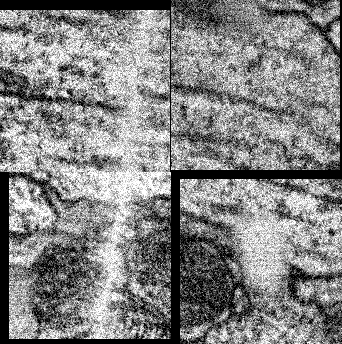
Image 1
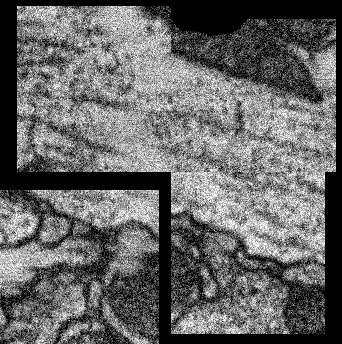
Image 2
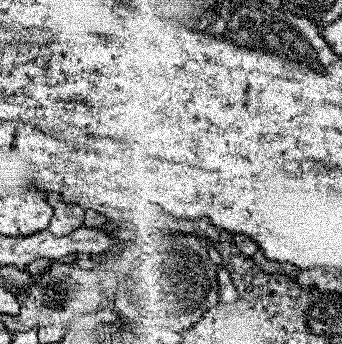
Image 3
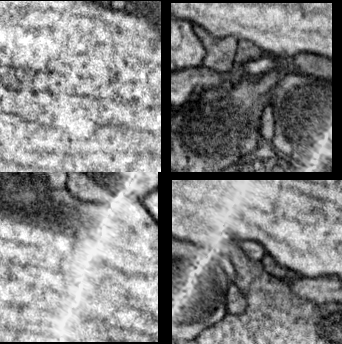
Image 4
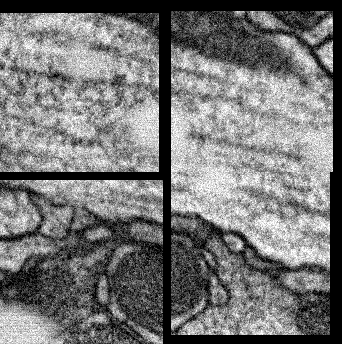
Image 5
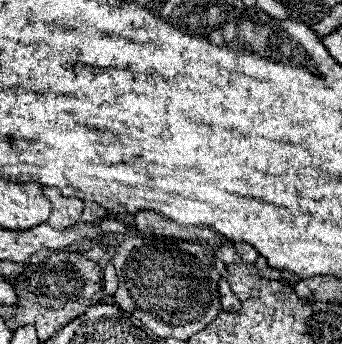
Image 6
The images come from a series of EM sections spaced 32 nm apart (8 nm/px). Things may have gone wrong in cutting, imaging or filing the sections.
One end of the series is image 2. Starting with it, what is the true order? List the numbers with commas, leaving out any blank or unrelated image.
2, 3, 6, 5, 4, 1

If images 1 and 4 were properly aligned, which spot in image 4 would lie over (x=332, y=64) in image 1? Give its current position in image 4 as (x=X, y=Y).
(x=152, y=235)

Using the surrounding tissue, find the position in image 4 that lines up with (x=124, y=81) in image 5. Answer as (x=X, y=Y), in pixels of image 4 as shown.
(x=120, y=78)

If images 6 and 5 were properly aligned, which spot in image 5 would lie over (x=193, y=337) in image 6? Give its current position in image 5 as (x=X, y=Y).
(x=180, y=327)

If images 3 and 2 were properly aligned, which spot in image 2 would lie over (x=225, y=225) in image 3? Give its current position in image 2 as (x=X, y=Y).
(x=207, y=222)

